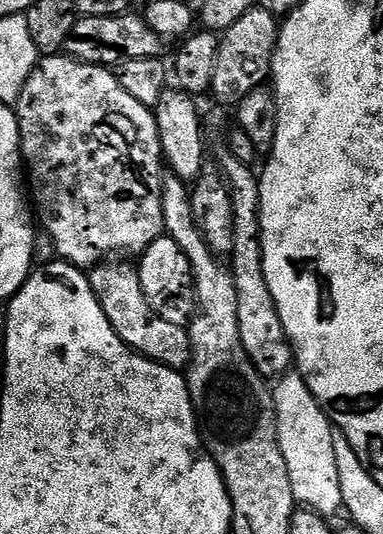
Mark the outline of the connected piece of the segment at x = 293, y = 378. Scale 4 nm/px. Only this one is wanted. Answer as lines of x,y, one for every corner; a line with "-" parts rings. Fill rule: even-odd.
288,372
274,383
275,404
273,411
279,429
279,444
289,468
293,484
293,496
300,507
314,510
324,516
332,516
344,509
341,480
337,472
337,456
333,450
336,431
322,402
307,387
303,375

